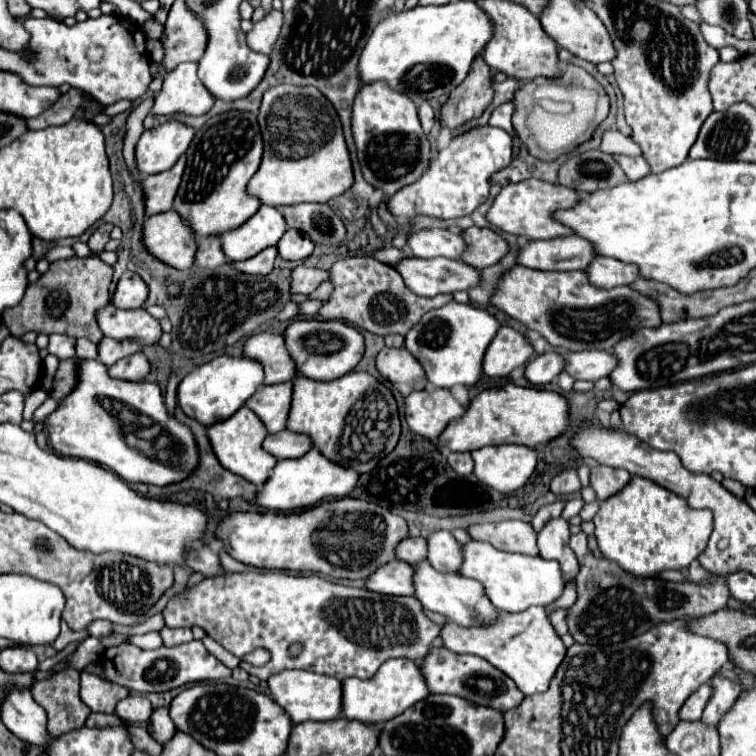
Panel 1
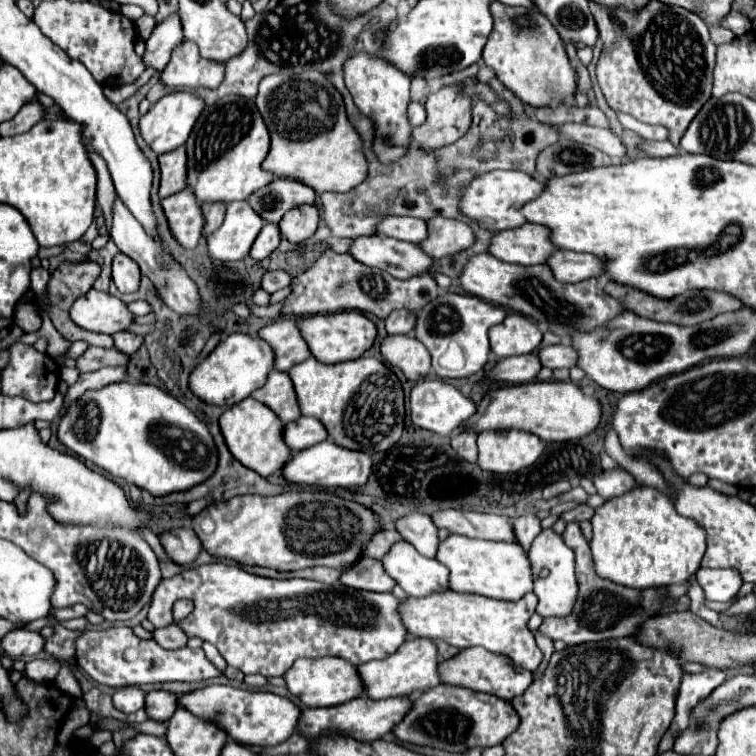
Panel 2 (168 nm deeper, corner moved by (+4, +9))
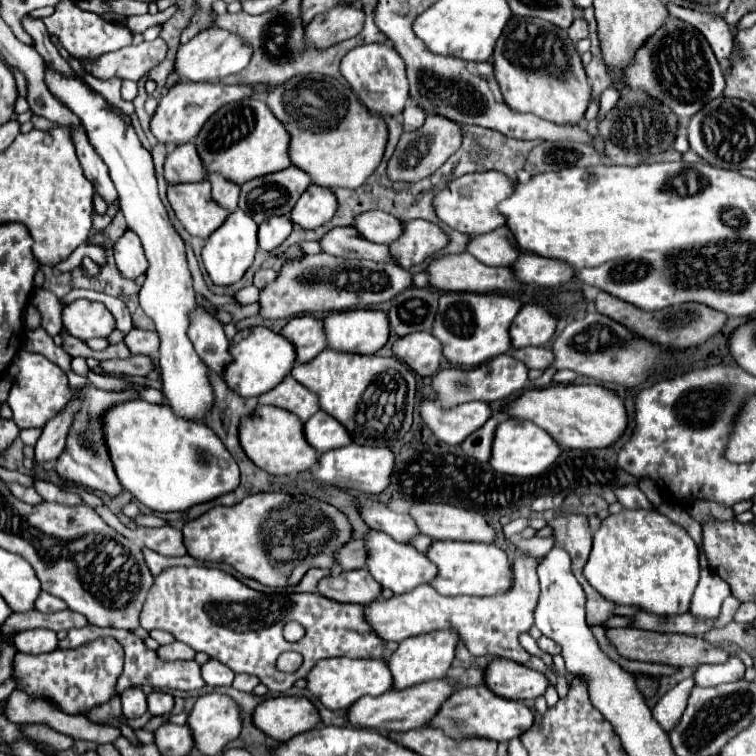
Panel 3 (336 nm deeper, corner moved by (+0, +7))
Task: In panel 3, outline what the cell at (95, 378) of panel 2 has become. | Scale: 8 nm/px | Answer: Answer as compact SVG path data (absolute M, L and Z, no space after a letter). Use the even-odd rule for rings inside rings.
M73 400L51 422L47 422L47 426L43 428L43 432L41 432L41 436L35 444L35 462L37 462L37 466L43 466L45 462L55 460L63 452L67 430L71 426L71 420L73 420L77 408L79 408L79 402Z

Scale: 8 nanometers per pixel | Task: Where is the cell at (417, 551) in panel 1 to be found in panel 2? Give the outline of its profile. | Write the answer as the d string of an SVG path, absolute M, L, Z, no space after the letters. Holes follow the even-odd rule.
M393 528L393 530L379 530L379 532L371 538L371 542L367 544L365 554L371 556L371 558L381 560L381 556L385 556L385 552L389 552L389 548L391 548L397 540L401 540L401 536L397 536L397 530L395 530L395 528Z

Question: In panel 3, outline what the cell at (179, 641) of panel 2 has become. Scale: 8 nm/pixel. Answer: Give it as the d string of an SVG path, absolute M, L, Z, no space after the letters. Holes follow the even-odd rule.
M173 642L173 644L167 644L167 646L159 646L157 650L157 656L161 660L167 660L167 662L175 662L175 660L193 660L195 658L195 650L181 644L181 642Z

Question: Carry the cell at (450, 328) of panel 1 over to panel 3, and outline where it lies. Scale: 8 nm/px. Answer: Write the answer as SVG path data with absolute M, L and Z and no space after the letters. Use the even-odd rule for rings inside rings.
M447 292L439 298L433 336L443 344L443 356L453 366L479 366L511 348L509 326L521 310L521 300L511 294Z

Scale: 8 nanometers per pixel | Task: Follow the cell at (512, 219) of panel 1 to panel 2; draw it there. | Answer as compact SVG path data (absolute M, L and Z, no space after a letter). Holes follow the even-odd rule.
M493 170L487 172L471 182L471 186L463 192L461 198L461 212L469 218L473 218L479 226L501 232L509 228L517 228L525 224L525 216L521 216L521 206L525 206L529 200L537 198L545 188L545 182L535 180L531 174L525 172L507 172L507 170Z

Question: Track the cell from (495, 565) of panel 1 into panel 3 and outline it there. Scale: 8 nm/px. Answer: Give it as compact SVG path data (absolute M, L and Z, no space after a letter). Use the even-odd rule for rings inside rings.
M435 540L425 552L429 560L437 566L437 578L429 582L439 594L445 596L495 596L507 592L513 584L513 572L507 560L507 554L495 544L477 544L477 542L447 542Z

